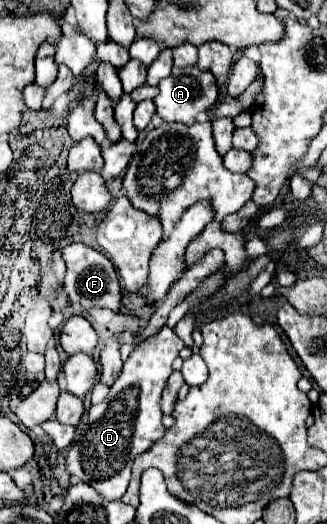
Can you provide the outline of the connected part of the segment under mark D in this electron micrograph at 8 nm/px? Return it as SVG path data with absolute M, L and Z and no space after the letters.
M166 325L156 335L146 337L144 341L140 341L134 347L128 361L124 363L124 369L122 369L118 381L114 383L114 387L110 387L106 401L90 407L88 417L86 417L88 427L84 427L84 431L80 433L80 439L76 439L70 445L70 449L68 449L68 473L70 475L74 475L80 481L86 481L88 485L94 485L94 489L98 489L98 493L102 493L102 497L106 497L110 501L112 499L116 501L126 493L134 457L144 453L146 449L150 449L166 431L166 427L162 425L160 395L162 395L162 389L164 389L170 373L174 371L172 361L178 357L178 351L182 347L184 347L184 341L176 333L170 333L170 329Z

